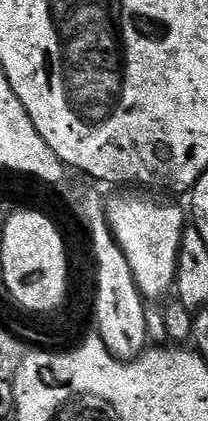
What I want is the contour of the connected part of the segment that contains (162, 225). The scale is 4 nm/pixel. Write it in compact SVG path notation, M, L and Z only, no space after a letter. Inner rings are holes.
M124 191L121 197L106 201L108 226L130 263L134 283L145 299L160 299L173 292L176 283L176 264L180 240L186 228L186 213L168 201L155 201L152 197L139 197L139 192Z

